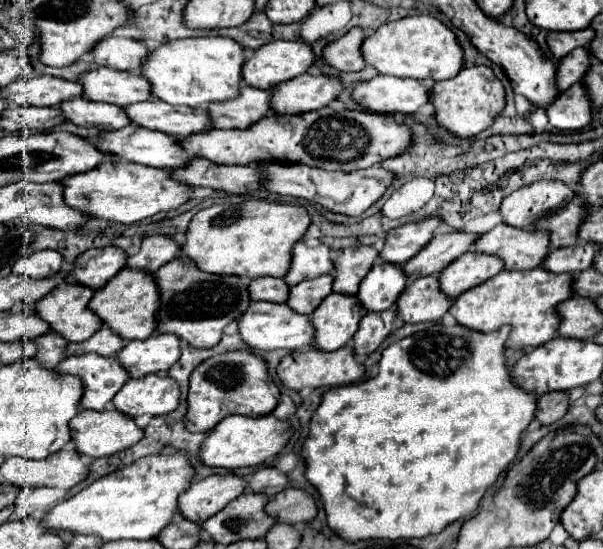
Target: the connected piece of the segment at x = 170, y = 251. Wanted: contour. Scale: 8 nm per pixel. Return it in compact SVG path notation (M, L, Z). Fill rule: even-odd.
M152 235L142 241L142 249L138 255L128 257L126 267L144 269L146 273L154 273L164 263L176 259L178 253L180 253L180 243L176 243L164 235Z

